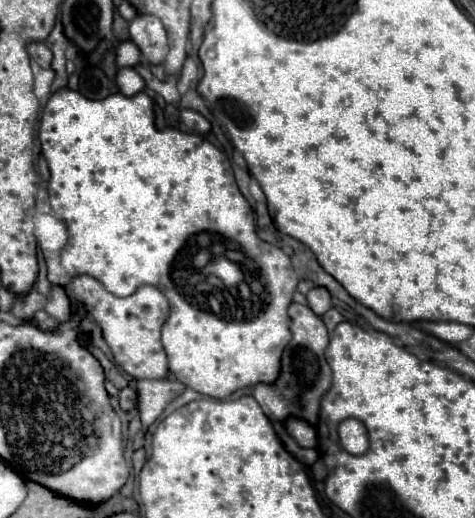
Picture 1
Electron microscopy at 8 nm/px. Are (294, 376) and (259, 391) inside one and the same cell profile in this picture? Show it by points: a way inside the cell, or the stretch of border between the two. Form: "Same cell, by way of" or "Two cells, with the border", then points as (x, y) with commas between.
Same cell, by way of (260, 392)

